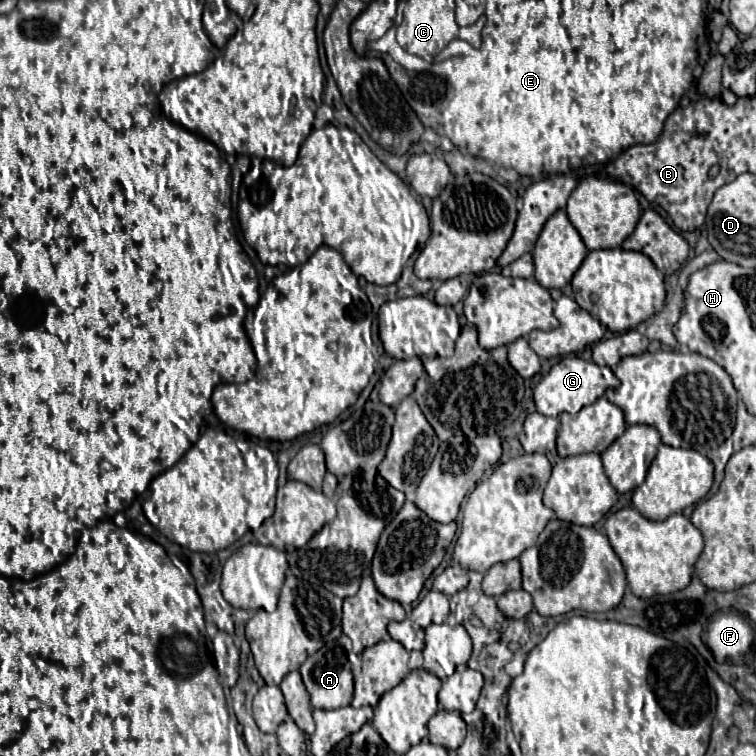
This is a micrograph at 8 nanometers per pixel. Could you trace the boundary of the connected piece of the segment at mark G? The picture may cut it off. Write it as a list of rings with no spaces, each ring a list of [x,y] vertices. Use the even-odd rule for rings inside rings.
[[[567,356],[559,364],[555,364],[551,372],[537,384],[533,396],[539,414],[557,418],[561,412],[577,414],[583,406],[589,406],[597,398],[601,398],[608,388],[618,387],[619,384],[618,378],[609,367],[597,366],[595,362],[587,362],[577,356]]]

